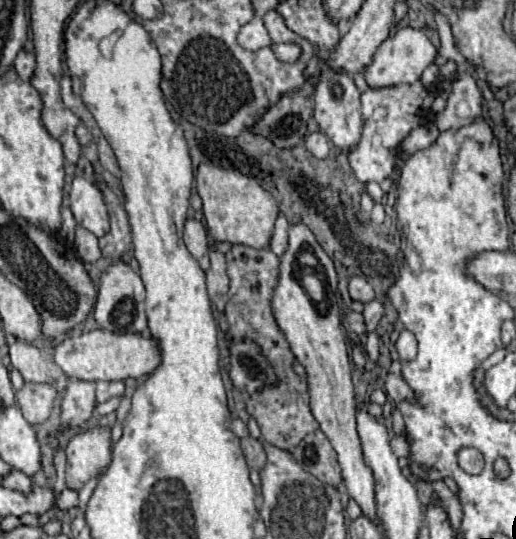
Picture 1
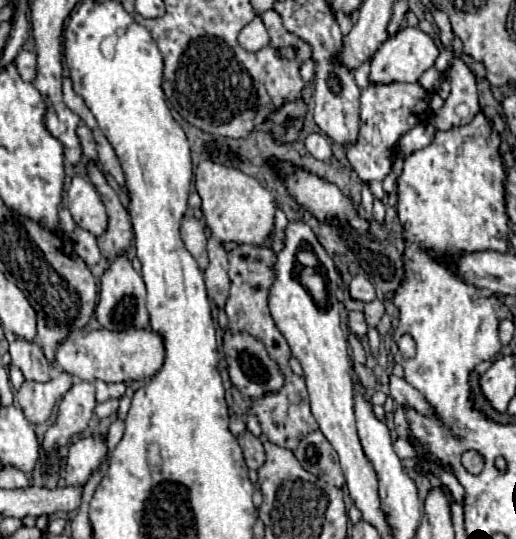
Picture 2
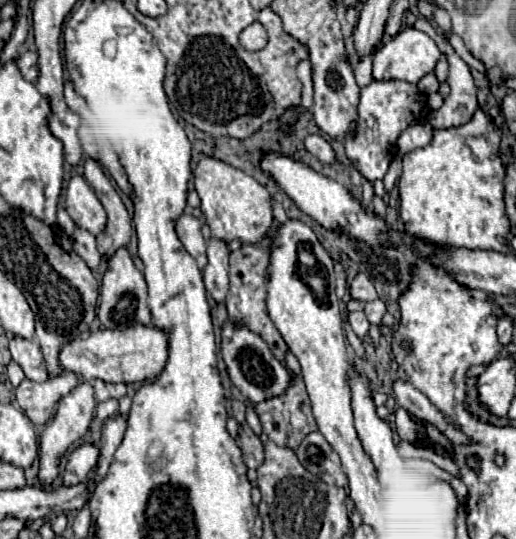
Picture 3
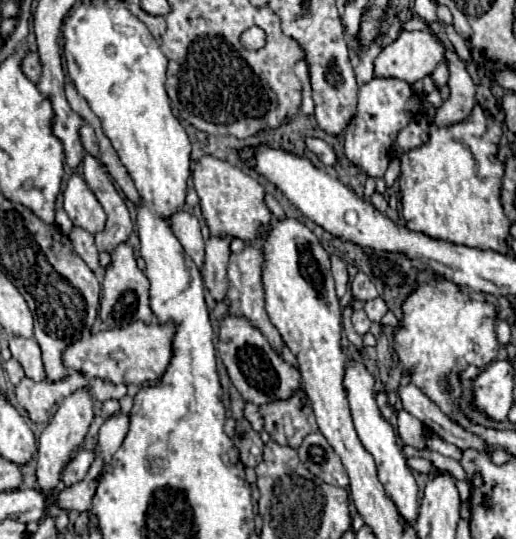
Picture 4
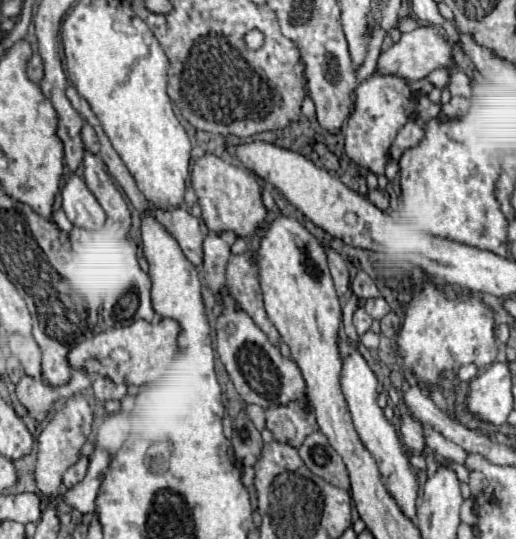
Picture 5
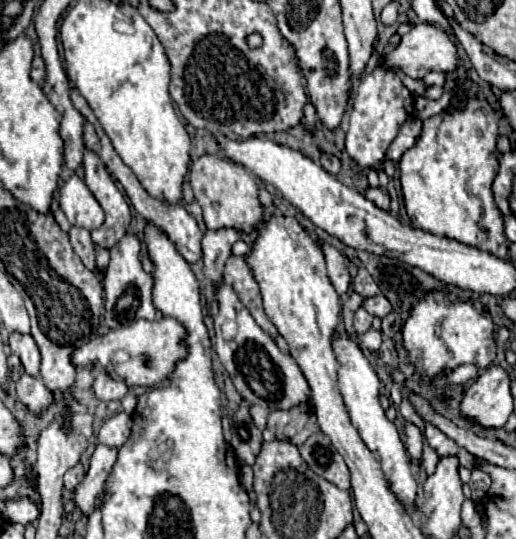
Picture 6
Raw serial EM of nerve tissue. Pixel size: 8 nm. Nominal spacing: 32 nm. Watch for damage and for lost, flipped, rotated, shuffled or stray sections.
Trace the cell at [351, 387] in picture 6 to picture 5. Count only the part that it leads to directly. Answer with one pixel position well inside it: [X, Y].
[360, 387]

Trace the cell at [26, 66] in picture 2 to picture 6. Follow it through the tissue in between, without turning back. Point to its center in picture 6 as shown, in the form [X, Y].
[39, 69]

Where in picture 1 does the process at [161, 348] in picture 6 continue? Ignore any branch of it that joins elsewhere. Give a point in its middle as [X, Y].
[99, 355]

